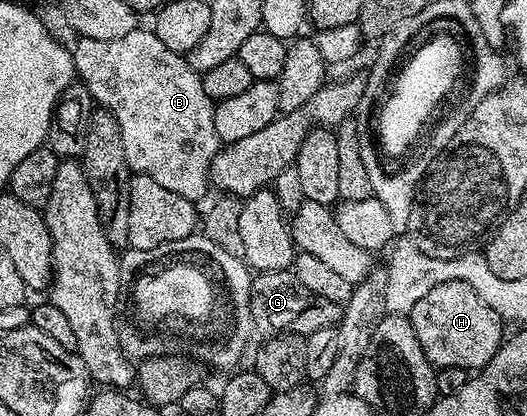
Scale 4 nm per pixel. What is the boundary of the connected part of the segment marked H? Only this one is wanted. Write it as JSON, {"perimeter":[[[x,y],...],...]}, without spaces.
{"perimeter":[[[468,282],[437,284],[414,304],[409,317],[425,356],[436,368],[444,366],[478,372],[505,341],[503,319],[493,312],[490,301]]]}

